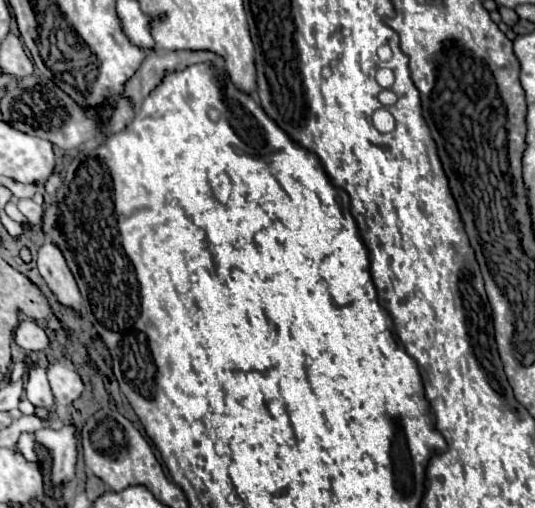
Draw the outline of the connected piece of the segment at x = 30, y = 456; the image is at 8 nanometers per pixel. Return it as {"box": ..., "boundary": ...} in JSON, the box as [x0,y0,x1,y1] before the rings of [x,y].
{"box":[18,432,36,460],"boundary":[[[24,432],[18,440],[18,448],[22,450],[22,454],[26,456],[26,460],[36,460],[36,454],[34,454],[34,432]]]}

